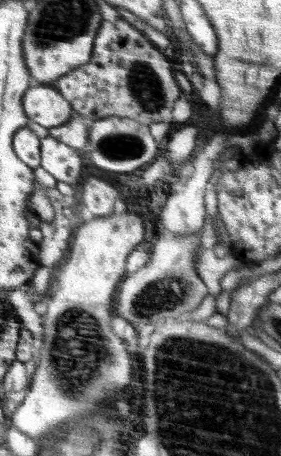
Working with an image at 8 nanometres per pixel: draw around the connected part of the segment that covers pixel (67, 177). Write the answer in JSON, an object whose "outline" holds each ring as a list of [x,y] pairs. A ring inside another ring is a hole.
{"outline":[[[49,135],[43,139],[43,164],[59,181],[79,184],[84,169],[82,151],[62,143],[54,136]]]}

